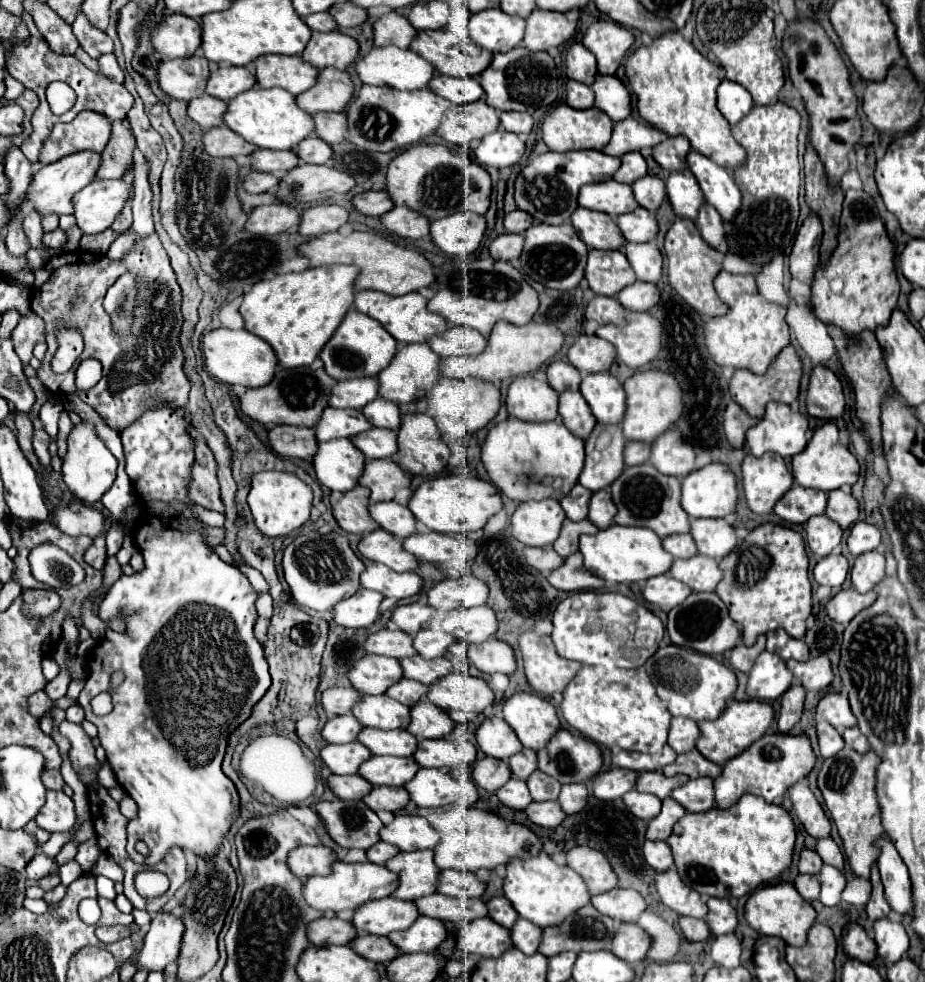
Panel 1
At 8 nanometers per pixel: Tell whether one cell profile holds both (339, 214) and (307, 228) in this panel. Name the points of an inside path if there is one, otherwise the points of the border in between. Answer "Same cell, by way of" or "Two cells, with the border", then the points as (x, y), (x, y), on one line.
Same cell, by way of (323, 216)

